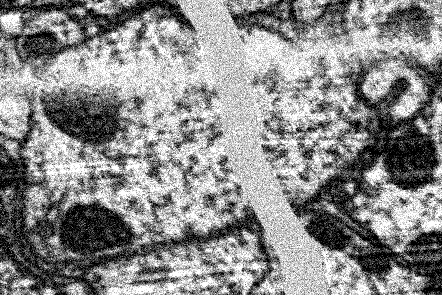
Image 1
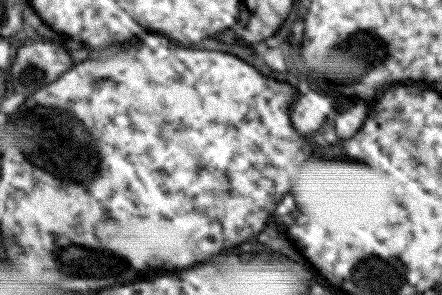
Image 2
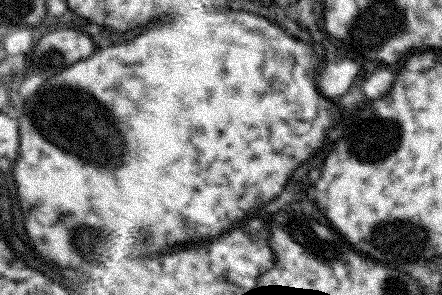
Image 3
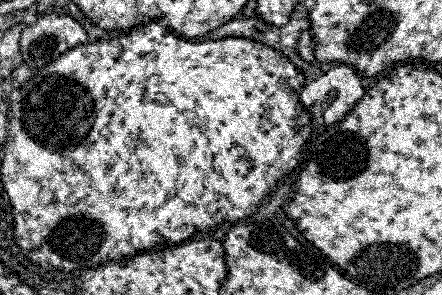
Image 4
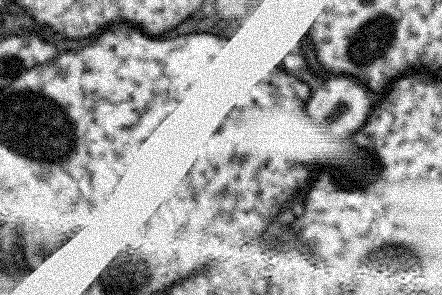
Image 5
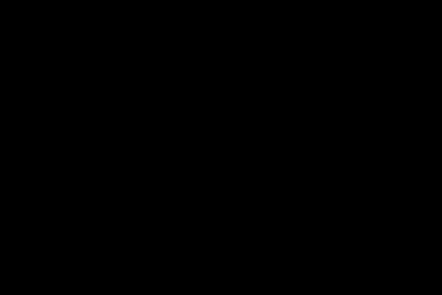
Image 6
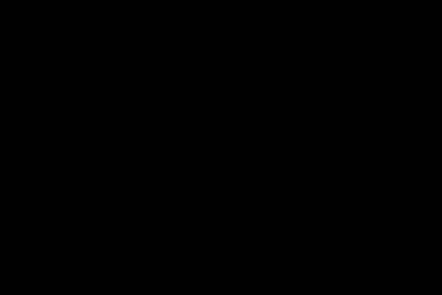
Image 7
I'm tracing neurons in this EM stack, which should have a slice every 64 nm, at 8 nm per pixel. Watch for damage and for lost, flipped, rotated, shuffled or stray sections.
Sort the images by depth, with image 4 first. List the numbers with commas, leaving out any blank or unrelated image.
4, 5, 1, 3, 2

